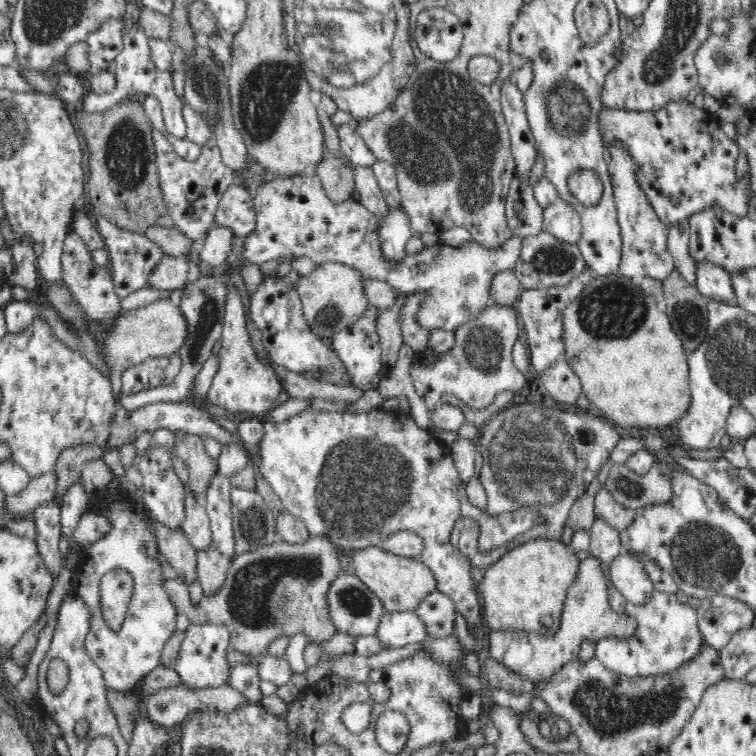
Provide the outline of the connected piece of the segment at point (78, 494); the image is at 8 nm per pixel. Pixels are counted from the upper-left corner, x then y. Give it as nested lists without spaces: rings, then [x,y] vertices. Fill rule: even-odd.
[[[80,478],[74,481],[66,494],[60,498],[61,529],[62,534],[65,534],[68,540],[75,533],[78,521],[87,512],[87,508],[90,507],[89,500],[90,495],[84,489]]]

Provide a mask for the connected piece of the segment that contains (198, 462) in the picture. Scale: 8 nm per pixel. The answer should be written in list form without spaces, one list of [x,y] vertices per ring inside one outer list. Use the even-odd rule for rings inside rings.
[[[175,432],[174,446],[176,453],[188,467],[189,480],[187,489],[198,499],[198,503],[205,504],[206,487],[212,475],[218,471],[217,463],[205,450],[204,439],[200,435]]]

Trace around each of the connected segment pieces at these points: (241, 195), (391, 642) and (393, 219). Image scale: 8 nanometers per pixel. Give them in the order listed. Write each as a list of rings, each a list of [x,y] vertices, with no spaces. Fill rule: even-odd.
[[[234,182],[220,198],[214,220],[215,225],[226,227],[235,236],[246,238],[256,230],[253,192]]]
[[[415,611],[386,612],[377,628],[377,638],[385,649],[402,648],[407,644],[424,643],[430,634],[425,622]]]
[[[402,205],[390,208],[381,221],[378,241],[382,248],[382,257],[386,257],[386,261],[399,264],[406,254],[408,240],[415,234],[411,229],[411,222]]]

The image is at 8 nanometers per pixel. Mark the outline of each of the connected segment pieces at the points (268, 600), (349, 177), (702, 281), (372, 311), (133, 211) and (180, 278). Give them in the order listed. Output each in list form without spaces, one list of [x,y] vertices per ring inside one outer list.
[[[310,536],[307,541],[303,542],[293,542],[289,541],[288,539],[277,539],[272,542],[272,544],[266,544],[266,546],[261,546],[256,550],[242,553],[234,557],[233,561],[230,562],[229,569],[226,573],[226,580],[223,584],[224,588],[220,589],[218,593],[210,595],[209,598],[202,599],[197,605],[194,603],[194,601],[192,601],[192,599],[190,599],[186,585],[180,580],[165,579],[162,582],[162,585],[164,585],[164,589],[166,589],[166,593],[168,593],[168,597],[170,597],[170,601],[172,601],[172,605],[176,607],[177,612],[180,612],[180,614],[186,614],[191,624],[212,622],[224,625],[229,630],[230,645],[233,650],[236,650],[239,652],[239,654],[244,654],[245,656],[257,657],[261,653],[265,653],[269,648],[269,645],[273,641],[276,641],[279,637],[291,638],[298,632],[305,634],[308,642],[317,644],[328,643],[334,637],[334,634],[337,633],[337,630],[336,625],[334,625],[334,621],[330,621],[330,617],[327,616],[326,592],[330,590],[330,584],[334,582],[334,578],[338,578],[338,570],[340,570],[340,561],[338,561],[338,558],[340,557],[340,553],[341,552],[336,552],[336,548],[334,548],[334,544],[332,543],[330,536]]]
[[[334,156],[332,160],[322,160],[314,173],[323,184],[326,195],[337,204],[352,198],[355,189],[355,172],[352,164]]]
[[[704,261],[702,264],[696,264],[695,286],[707,299],[720,304],[737,306],[736,293],[730,275],[722,267]]]
[[[369,304],[359,322],[330,336],[333,339],[331,342],[333,350],[351,375],[352,385],[358,386],[364,392],[376,389],[380,379],[384,376],[381,359],[382,351],[376,328],[376,318],[378,318],[378,312],[380,311]]]
[[[132,97],[118,102],[111,109],[102,113],[86,113],[79,109],[77,118],[79,121],[80,136],[83,137],[87,149],[87,190],[86,196],[90,206],[94,210],[126,231],[143,235],[146,230],[154,227],[173,227],[175,222],[163,203],[163,191],[159,184],[158,168],[156,165],[156,153],[151,136],[152,123],[148,115],[144,113],[141,97]]]
[[[166,255],[161,258],[160,265],[149,274],[149,286],[172,292],[184,290],[192,269],[192,264],[187,257],[176,258]]]

